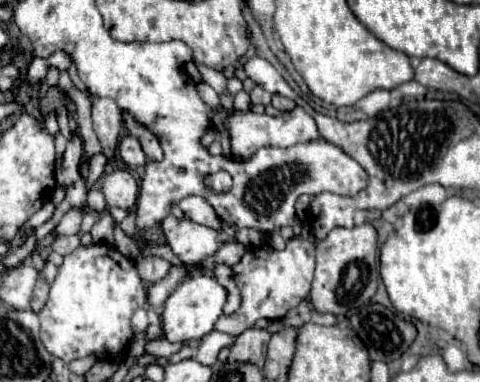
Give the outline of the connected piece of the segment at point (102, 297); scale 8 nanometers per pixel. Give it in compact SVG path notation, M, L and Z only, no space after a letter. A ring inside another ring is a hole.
M107 244L79 246L75 252L63 258L57 278L51 284L49 300L39 312L41 342L49 354L53 354L55 358L61 358L63 362L71 362L85 356L119 358L121 354L125 354L127 344L133 340L131 316L137 308L143 308L145 304L147 304L147 288L133 260L123 256L115 246L107 246Z

